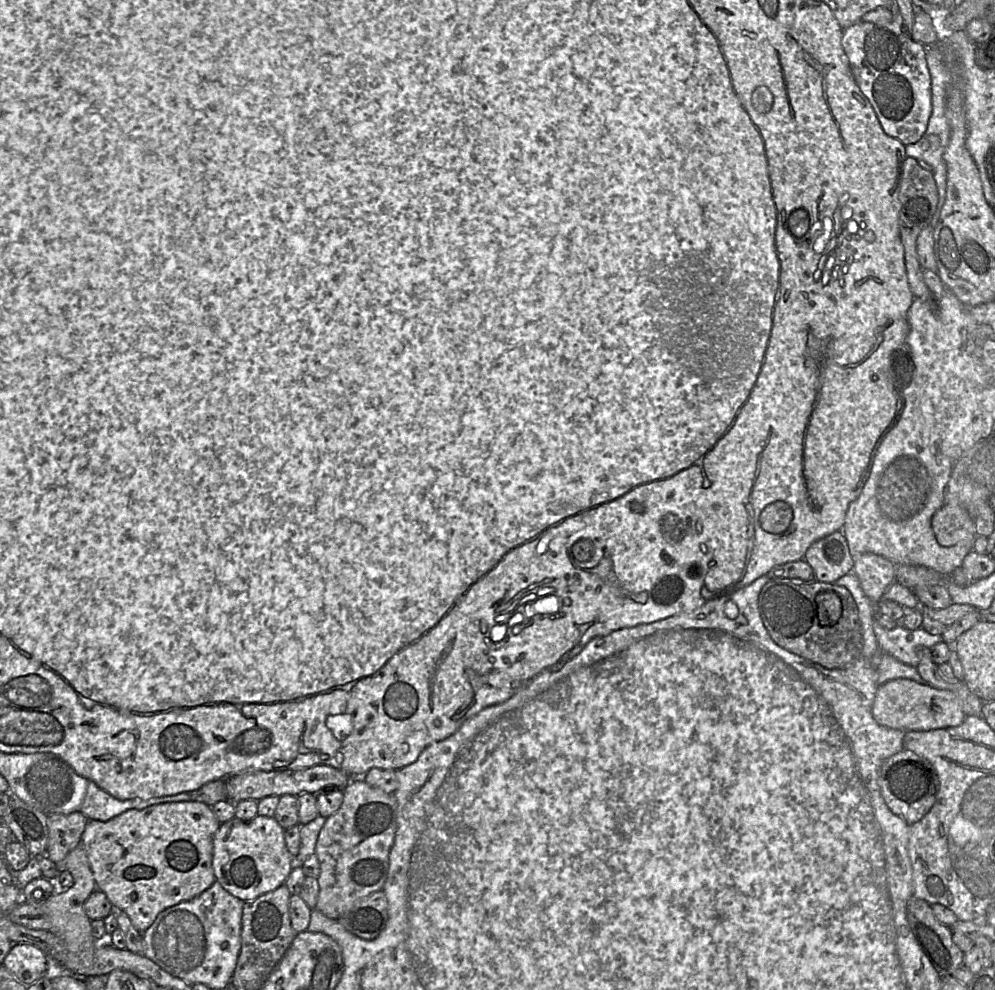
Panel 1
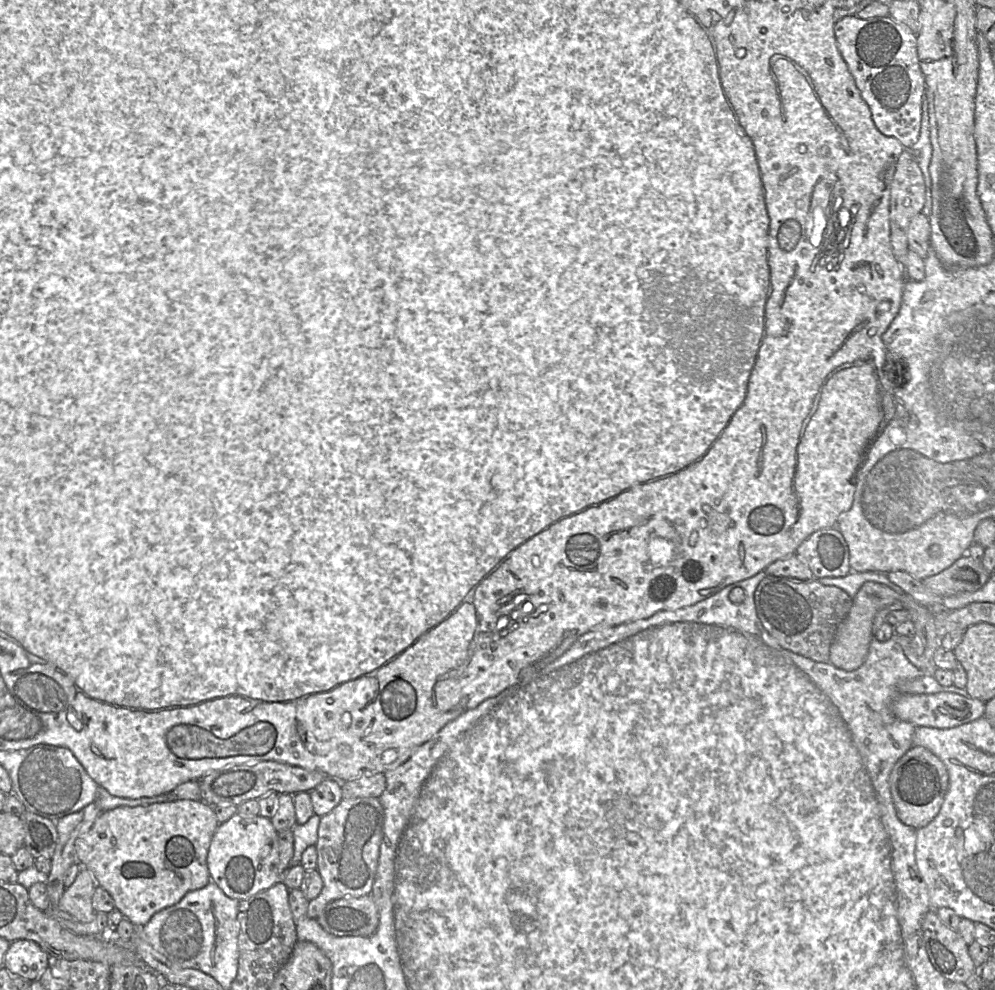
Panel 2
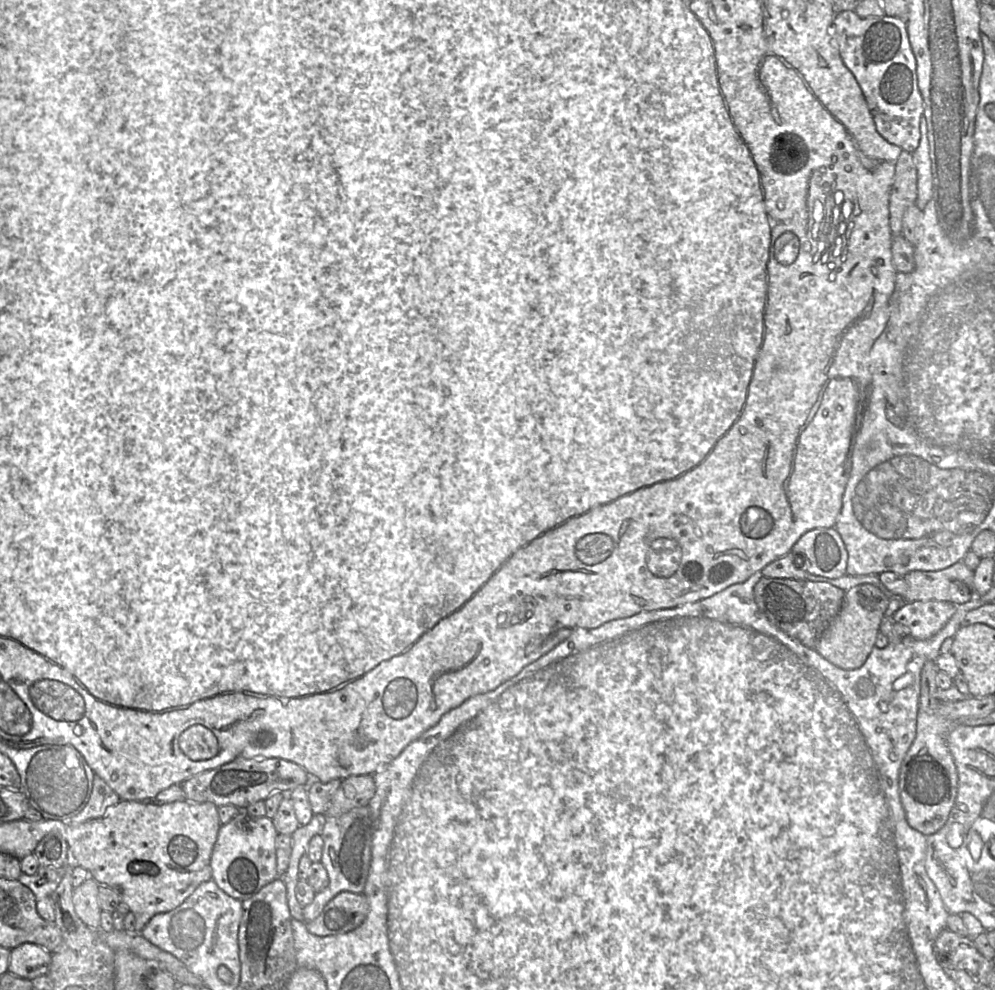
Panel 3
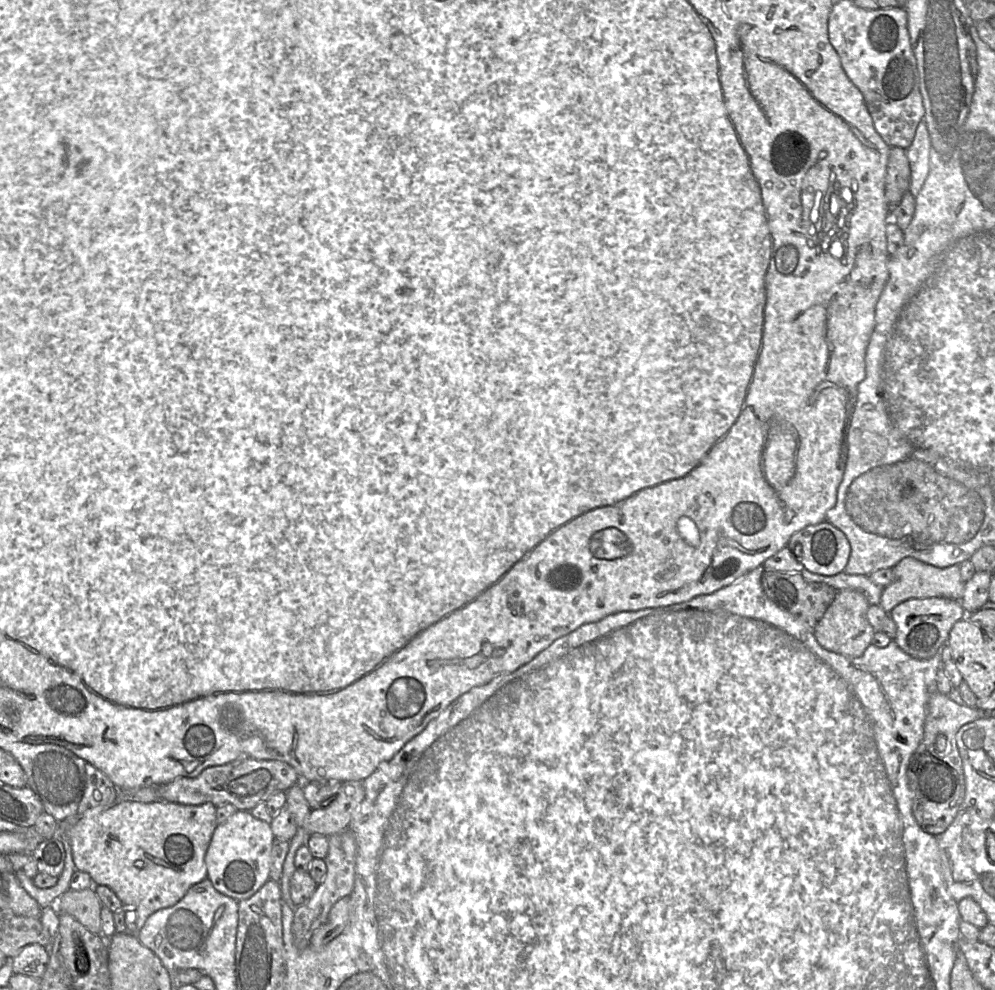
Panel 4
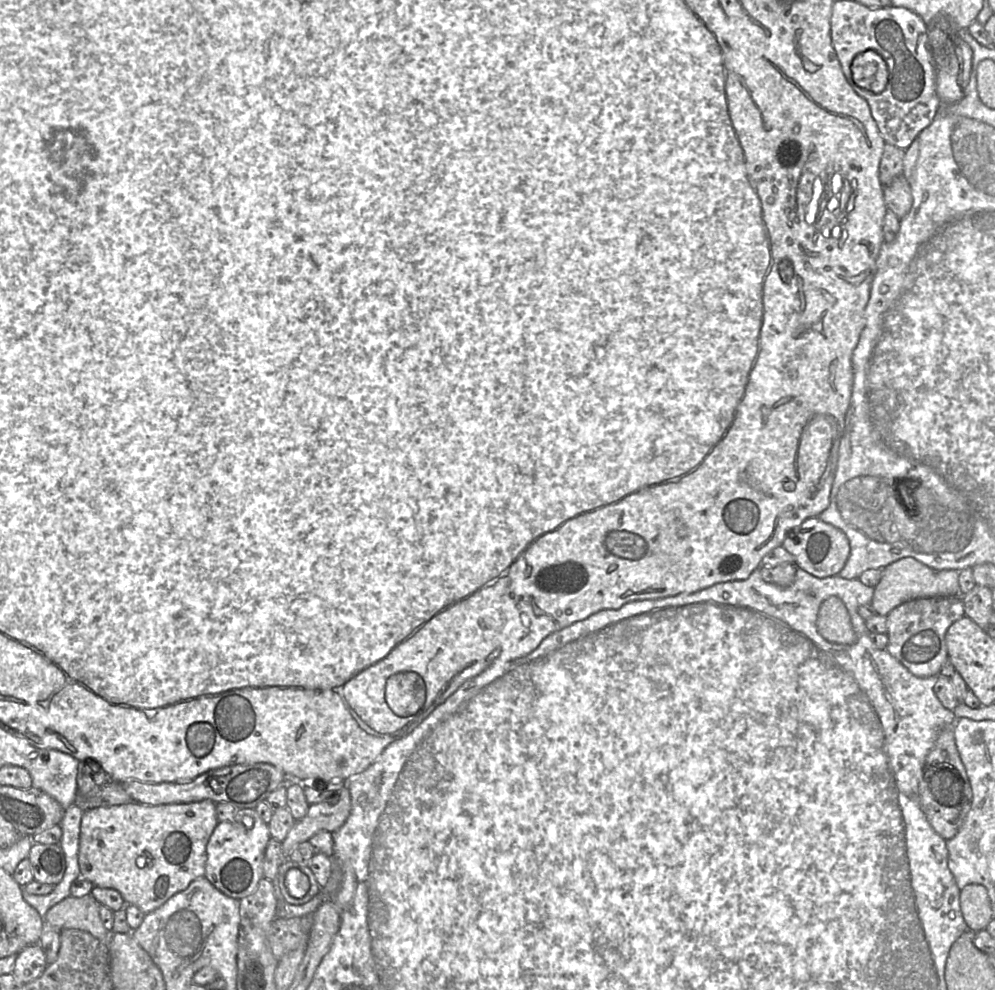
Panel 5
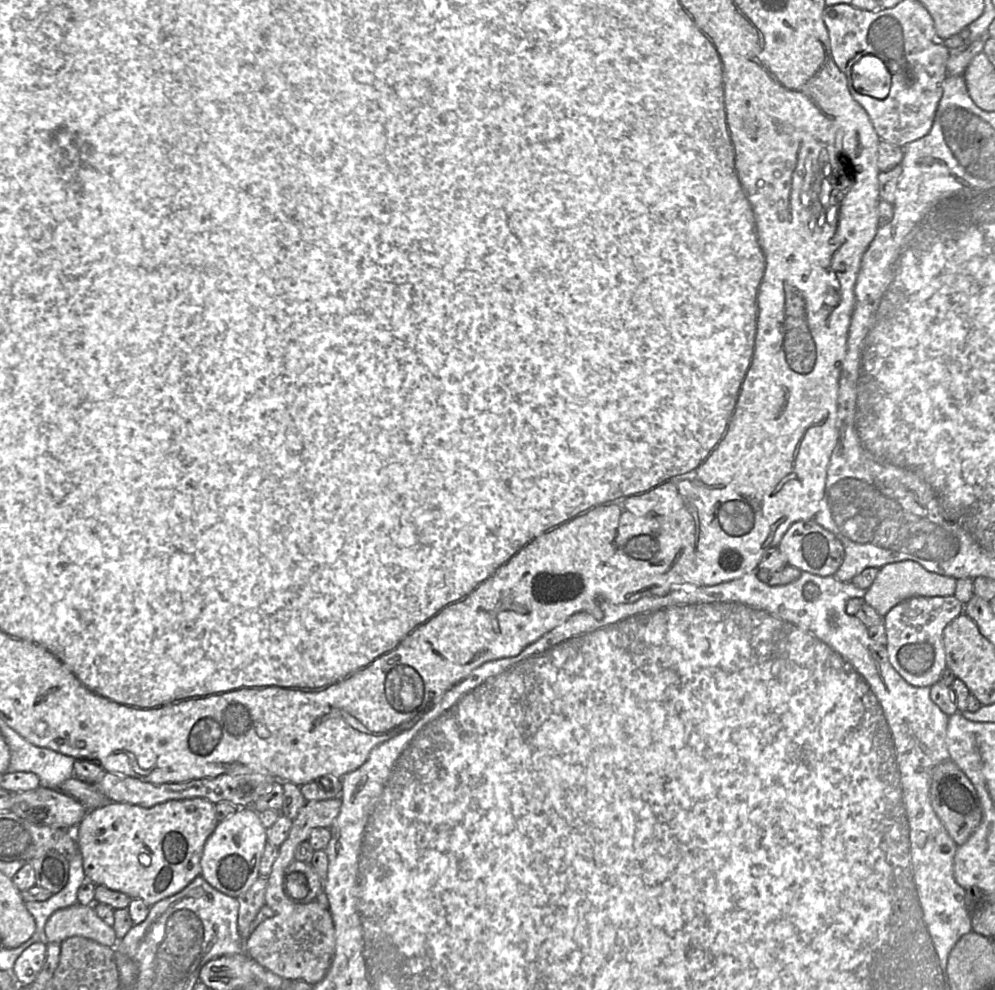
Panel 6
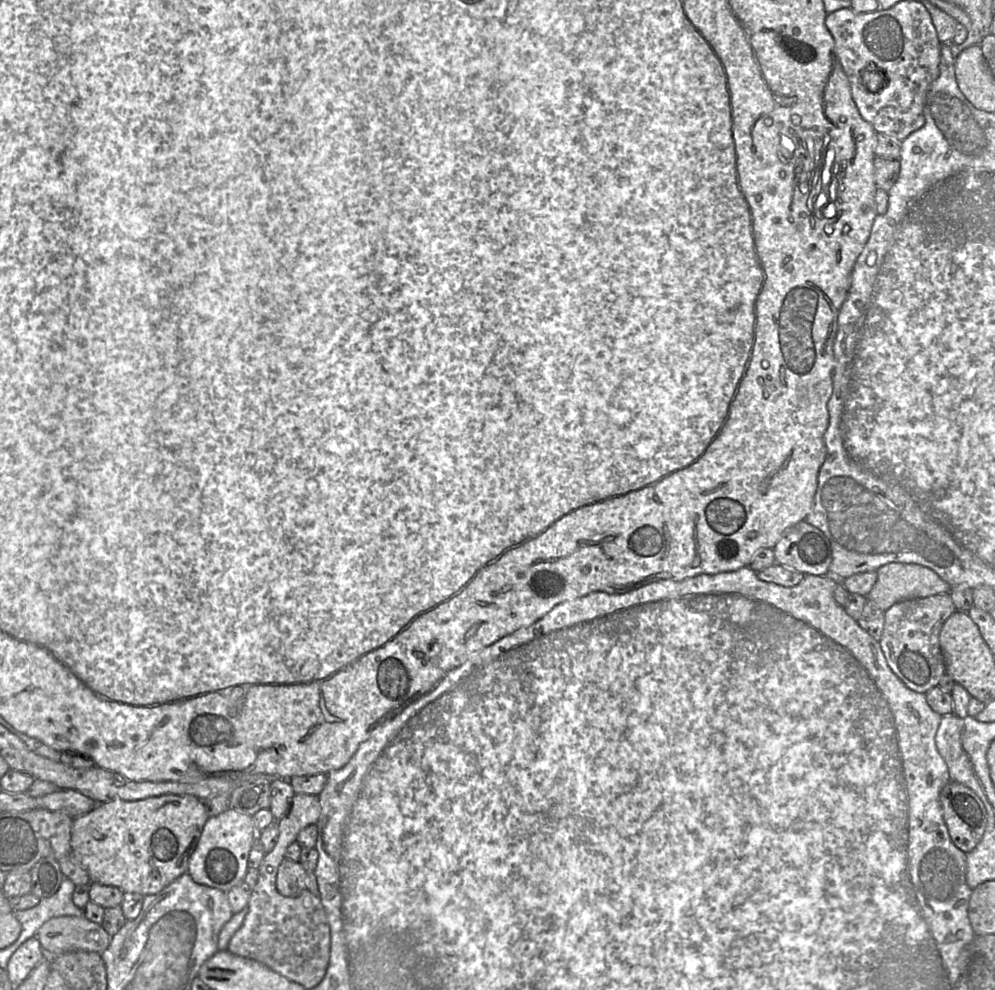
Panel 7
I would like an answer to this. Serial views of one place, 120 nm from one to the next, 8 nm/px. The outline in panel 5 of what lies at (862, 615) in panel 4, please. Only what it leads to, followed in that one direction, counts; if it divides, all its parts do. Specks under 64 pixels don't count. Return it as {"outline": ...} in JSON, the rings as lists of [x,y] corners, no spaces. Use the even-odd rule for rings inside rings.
{"outline":[[[830,596],[820,605],[817,631],[825,640],[834,644],[851,645],[857,639],[848,610],[836,596]]]}

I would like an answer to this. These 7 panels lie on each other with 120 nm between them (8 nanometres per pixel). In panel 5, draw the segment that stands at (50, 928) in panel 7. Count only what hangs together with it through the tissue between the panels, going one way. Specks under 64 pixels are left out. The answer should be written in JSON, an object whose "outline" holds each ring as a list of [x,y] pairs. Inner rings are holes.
{"outline":[[[91,893],[82,897],[69,895],[47,911],[45,923],[59,931],[79,929],[89,932],[100,940],[108,941],[112,933],[101,921],[100,905]]]}

